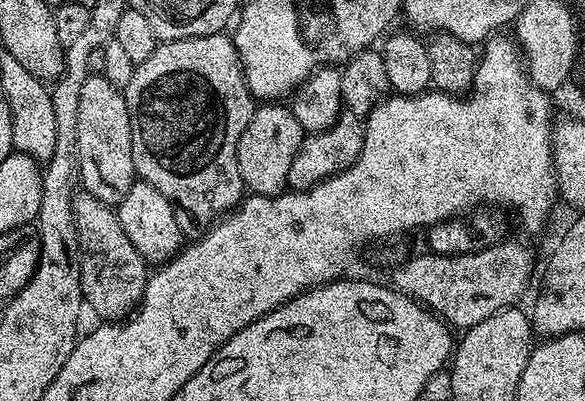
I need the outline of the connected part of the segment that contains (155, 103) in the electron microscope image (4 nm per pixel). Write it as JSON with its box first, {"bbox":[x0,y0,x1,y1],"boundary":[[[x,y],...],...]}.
{"bbox":[125,32,257,223],"boundary":[[[226,32],[156,44],[153,55],[136,64],[125,96],[133,131],[133,167],[138,180],[157,187],[184,214],[187,212],[206,223],[230,213],[243,200],[245,186],[237,167],[237,143],[241,131],[253,119],[257,101],[243,78],[234,40]]]}

